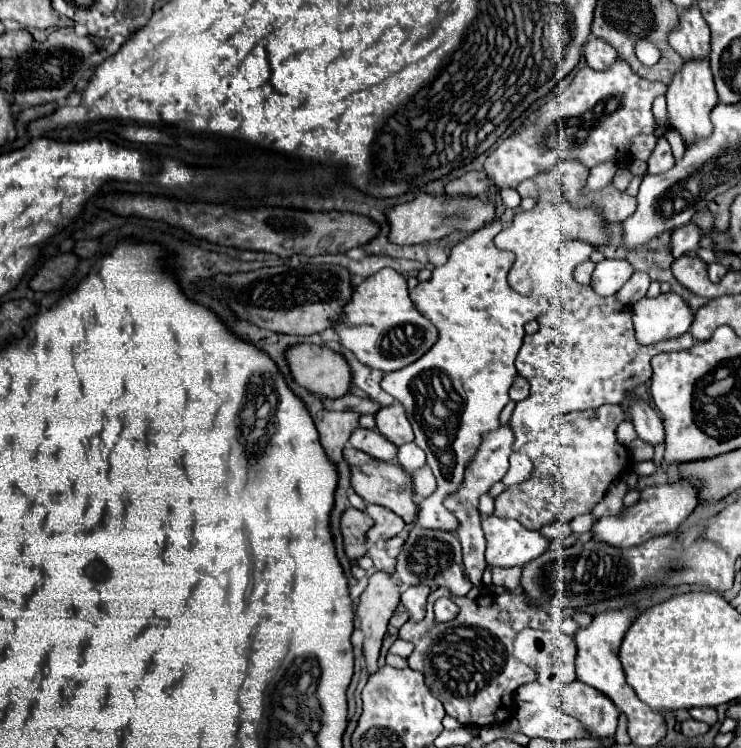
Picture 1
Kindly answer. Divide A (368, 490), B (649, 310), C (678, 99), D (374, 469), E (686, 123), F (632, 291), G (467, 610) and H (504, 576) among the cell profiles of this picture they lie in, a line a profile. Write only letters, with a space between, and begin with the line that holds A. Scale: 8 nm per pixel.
A D
B
C E
F
G
H

